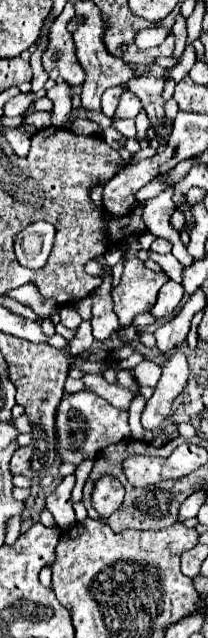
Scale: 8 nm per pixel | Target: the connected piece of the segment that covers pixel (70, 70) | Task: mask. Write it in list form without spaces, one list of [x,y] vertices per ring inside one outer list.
[[[52,28],[48,34],[48,50],[42,56],[44,70],[58,70],[64,82],[70,86],[80,86],[84,82],[84,70],[76,58],[72,34],[68,34],[66,28]]]

